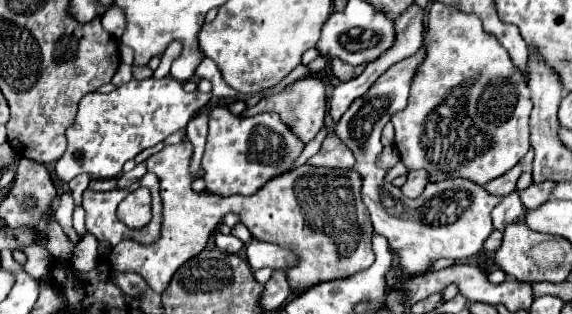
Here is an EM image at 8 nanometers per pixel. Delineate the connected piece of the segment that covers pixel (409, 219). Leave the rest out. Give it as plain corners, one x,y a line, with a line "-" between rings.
421,47
413,57
403,59
391,69
387,69
363,97
353,101
353,105
347,109
347,113
341,117
341,121
337,121
333,129
333,133
337,133
337,137
345,141
345,145
349,145
349,149
355,155
357,161
355,169
363,179
361,199
371,213
375,233
385,235
389,239
389,249
399,255
401,267
407,275
425,273
429,261
439,257
461,261
479,253
483,241
493,231
491,211
501,201
501,197
493,197
491,193
487,193
483,185
465,181
465,177
455,177
455,179
449,177
439,183
429,183
427,189
423,191
423,197
417,199
409,199
391,183
385,183
387,169
381,169
377,165
377,157
381,155
383,149
379,141
381,129
391,119
391,113
397,107
407,105
411,79
423,55
425,53

